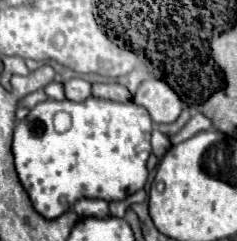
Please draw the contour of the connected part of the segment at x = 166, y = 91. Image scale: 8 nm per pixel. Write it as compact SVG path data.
M159 78L141 82L137 94L133 96L133 102L137 102L139 106L145 106L153 122L157 124L175 122L183 110L183 104L177 92L173 92L173 88Z

